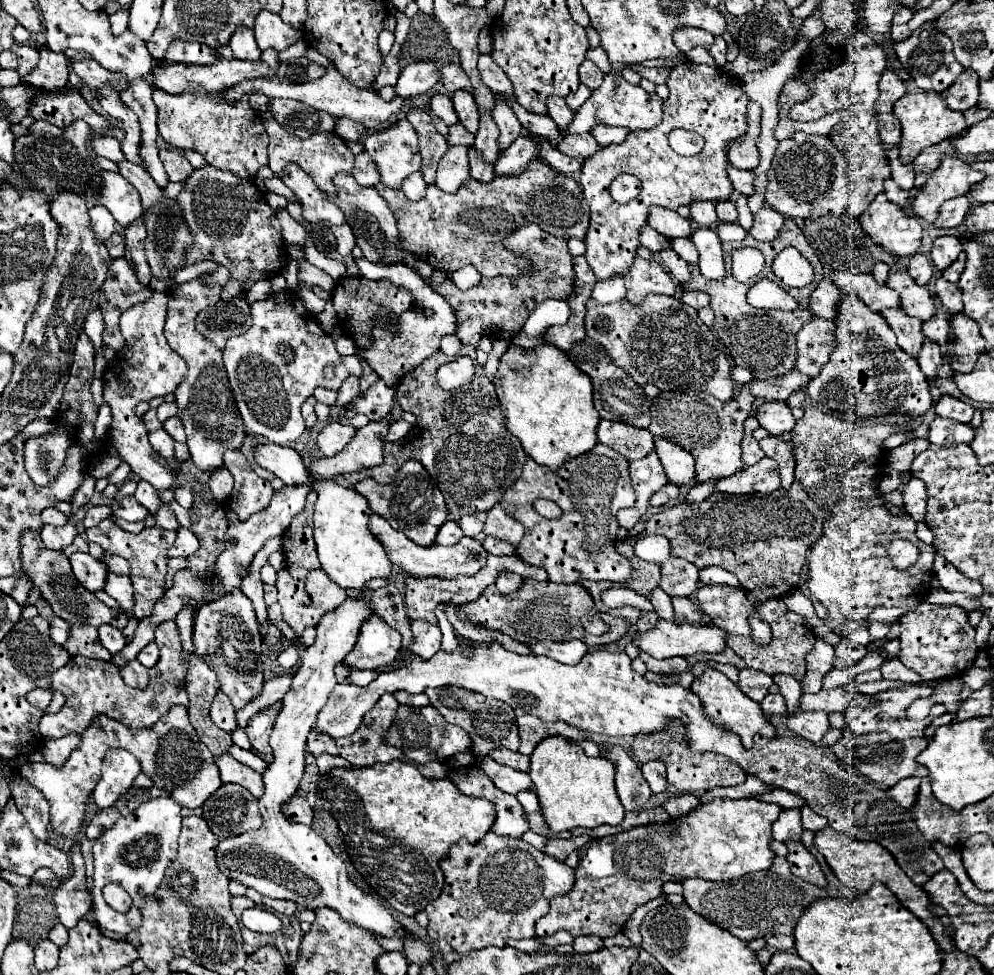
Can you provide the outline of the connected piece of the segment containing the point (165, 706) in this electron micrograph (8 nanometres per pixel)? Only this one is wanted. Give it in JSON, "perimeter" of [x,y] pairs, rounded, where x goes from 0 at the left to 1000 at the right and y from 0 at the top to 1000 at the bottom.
{"perimeter":[[[167,637],[157,645],[157,662],[161,664],[161,678],[151,686],[151,703],[147,709],[131,707],[113,678],[99,678],[89,674],[72,674],[66,684],[58,686],[52,694],[52,705],[66,715],[66,723],[58,731],[46,731],[40,739],[40,752],[46,758],[58,758],[68,752],[82,752],[99,733],[107,733],[125,742],[131,748],[153,746],[173,723],[189,723],[187,715],[187,688],[189,674],[183,672],[183,659],[175,637]]]}

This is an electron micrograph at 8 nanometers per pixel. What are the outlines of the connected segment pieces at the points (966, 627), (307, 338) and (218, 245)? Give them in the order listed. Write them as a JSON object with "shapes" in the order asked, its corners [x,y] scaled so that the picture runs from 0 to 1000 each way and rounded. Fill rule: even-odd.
{"shapes":[[[[926,618],[915,629],[905,633],[905,672],[903,676],[920,686],[930,698],[966,694],[980,682],[984,664],[980,659],[980,643],[974,639],[974,631],[962,621],[936,621]]],[[[278,301],[266,309],[254,311],[254,335],[239,346],[229,348],[225,356],[225,376],[229,383],[231,399],[237,409],[237,417],[243,426],[249,446],[266,448],[278,456],[290,456],[298,452],[306,438],[302,415],[318,397],[342,399],[352,385],[344,374],[344,364],[338,360],[332,344],[324,339],[318,325],[310,319],[296,301]],[[288,352],[296,358],[296,370],[288,374],[280,364],[280,354]],[[326,376],[336,376],[336,387],[326,385]]],[[[207,167],[205,171],[195,173],[185,186],[183,198],[177,206],[183,208],[189,235],[195,243],[187,270],[191,272],[213,266],[233,278],[231,288],[235,290],[225,294],[223,307],[239,305],[239,301],[247,301],[258,288],[282,282],[290,270],[280,223],[254,184],[243,186],[241,182],[235,182],[235,177],[221,175]]]]}

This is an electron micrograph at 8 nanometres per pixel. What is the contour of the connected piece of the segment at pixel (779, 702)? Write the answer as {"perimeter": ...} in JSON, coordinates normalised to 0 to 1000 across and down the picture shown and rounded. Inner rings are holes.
{"perimeter":[[[785,711],[781,713],[773,713],[765,720],[768,731],[775,731],[775,735],[783,735],[783,733],[791,733],[791,719]]]}

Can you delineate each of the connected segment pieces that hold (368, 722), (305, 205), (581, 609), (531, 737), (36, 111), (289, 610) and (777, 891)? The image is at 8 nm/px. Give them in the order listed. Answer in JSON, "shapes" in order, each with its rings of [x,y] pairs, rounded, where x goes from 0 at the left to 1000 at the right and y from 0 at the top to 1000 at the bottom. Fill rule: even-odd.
{"shapes":[[[[386,713],[382,719],[364,735],[364,744],[356,754],[338,758],[340,774],[346,776],[356,787],[372,787],[380,781],[392,783],[396,778],[406,778],[402,768],[396,768],[384,760],[384,754],[392,746],[398,731],[396,713]]],[[[290,169],[290,173],[282,177],[282,184],[300,202],[306,227],[332,227],[336,231],[346,229],[346,218],[324,200],[324,196],[316,190],[316,186],[312,186],[312,182],[308,182],[308,177],[304,177],[304,173],[300,173],[300,169]]],[[[529,594],[525,598],[525,602],[519,608],[513,608],[513,610],[505,610],[499,604],[499,600],[493,600],[493,602],[487,604],[487,608],[479,616],[463,621],[461,623],[461,633],[469,639],[503,647],[503,649],[515,653],[521,659],[527,659],[527,662],[535,662],[535,659],[541,659],[541,657],[565,657],[567,659],[567,657],[584,655],[592,664],[602,664],[602,662],[612,662],[612,659],[622,657],[634,645],[632,637],[614,633],[610,629],[602,629],[600,623],[598,623],[596,612],[581,598],[575,598],[575,600],[555,598],[555,596],[541,598],[537,594]],[[586,631],[602,631],[614,643],[614,647],[604,651],[604,653],[594,651],[584,641]],[[527,655],[535,655],[535,657],[527,657]]],[[[525,727],[519,729],[519,744],[521,744],[521,752],[523,752],[523,772],[533,774],[537,770],[537,766],[555,754],[565,754],[571,756],[573,760],[586,760],[590,756],[588,750],[571,746],[569,742],[549,742]]],[[[42,95],[38,97],[38,104],[34,104],[34,108],[30,108],[28,118],[32,118],[34,122],[44,122],[52,128],[58,130],[68,130],[70,126],[74,126],[76,122],[82,122],[91,128],[93,134],[103,134],[109,132],[111,126],[95,116],[89,106],[85,104],[85,99],[80,95]]],[[[288,584],[280,586],[278,604],[280,604],[280,618],[284,621],[286,637],[296,645],[298,653],[304,653],[308,643],[318,643],[324,629],[330,629],[332,625],[340,623],[342,616],[348,614],[348,606],[340,600],[336,600],[324,584],[316,584],[310,588],[306,598],[306,608],[310,610],[306,616],[294,616],[288,612]]],[[[779,879],[779,885],[775,887],[775,891],[771,891],[771,893],[761,893],[761,895],[748,897],[748,899],[744,899],[744,902],[722,904],[722,906],[720,906],[720,904],[710,904],[710,902],[690,902],[690,904],[686,906],[686,908],[688,908],[688,924],[690,924],[690,928],[692,928],[698,936],[702,936],[702,938],[706,938],[708,943],[712,943],[714,947],[718,947],[718,949],[722,949],[722,951],[734,955],[736,959],[744,961],[744,963],[751,965],[751,967],[757,965],[757,963],[761,963],[761,961],[769,961],[769,959],[773,959],[773,957],[797,959],[799,949],[803,947],[803,943],[805,943],[809,930],[813,930],[815,924],[825,922],[825,920],[859,920],[859,918],[863,918],[861,914],[853,912],[851,908],[847,908],[847,906],[841,902],[841,897],[839,897],[837,891],[831,887],[831,883],[829,883],[829,887],[827,887],[827,893],[829,893],[831,904],[833,904],[831,910],[823,910],[823,908],[817,908],[817,906],[813,906],[813,904],[803,902],[803,899],[797,897],[797,893],[793,891],[793,883],[791,883],[789,879]]]]}

